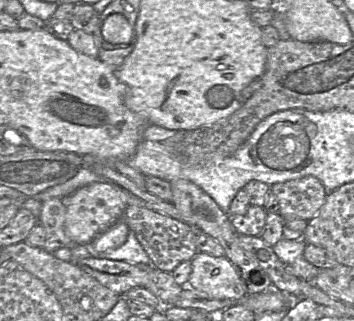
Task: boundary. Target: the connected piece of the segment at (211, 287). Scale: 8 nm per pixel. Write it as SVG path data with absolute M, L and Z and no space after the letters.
M197 253L191 263L189 288L204 292L214 299L234 302L247 296L238 272L226 257Z

